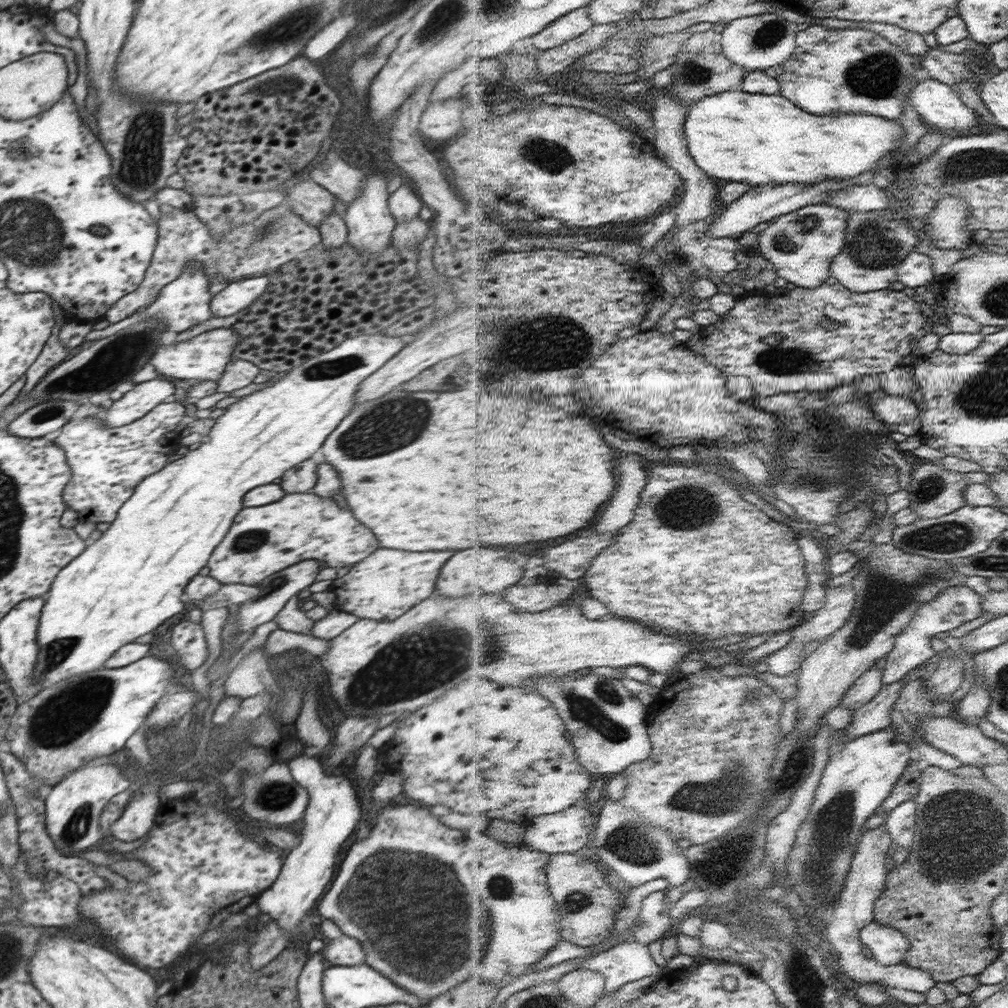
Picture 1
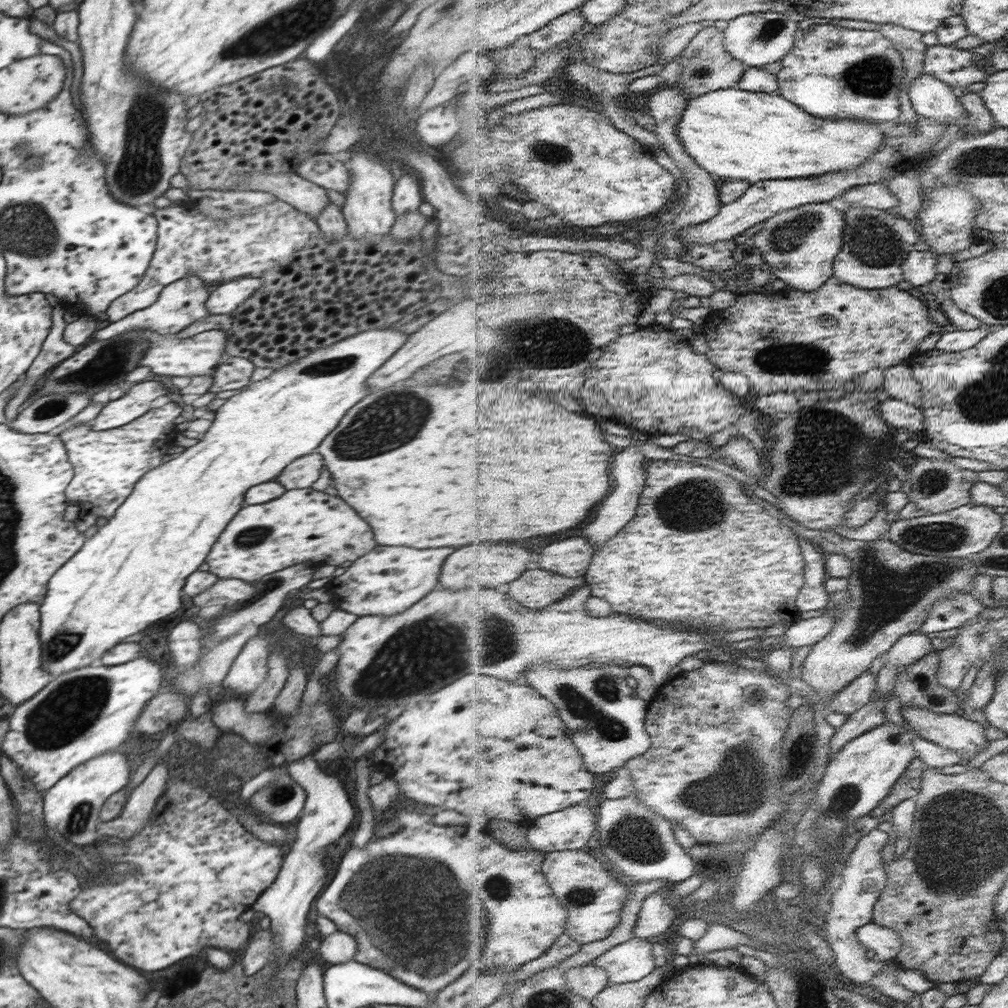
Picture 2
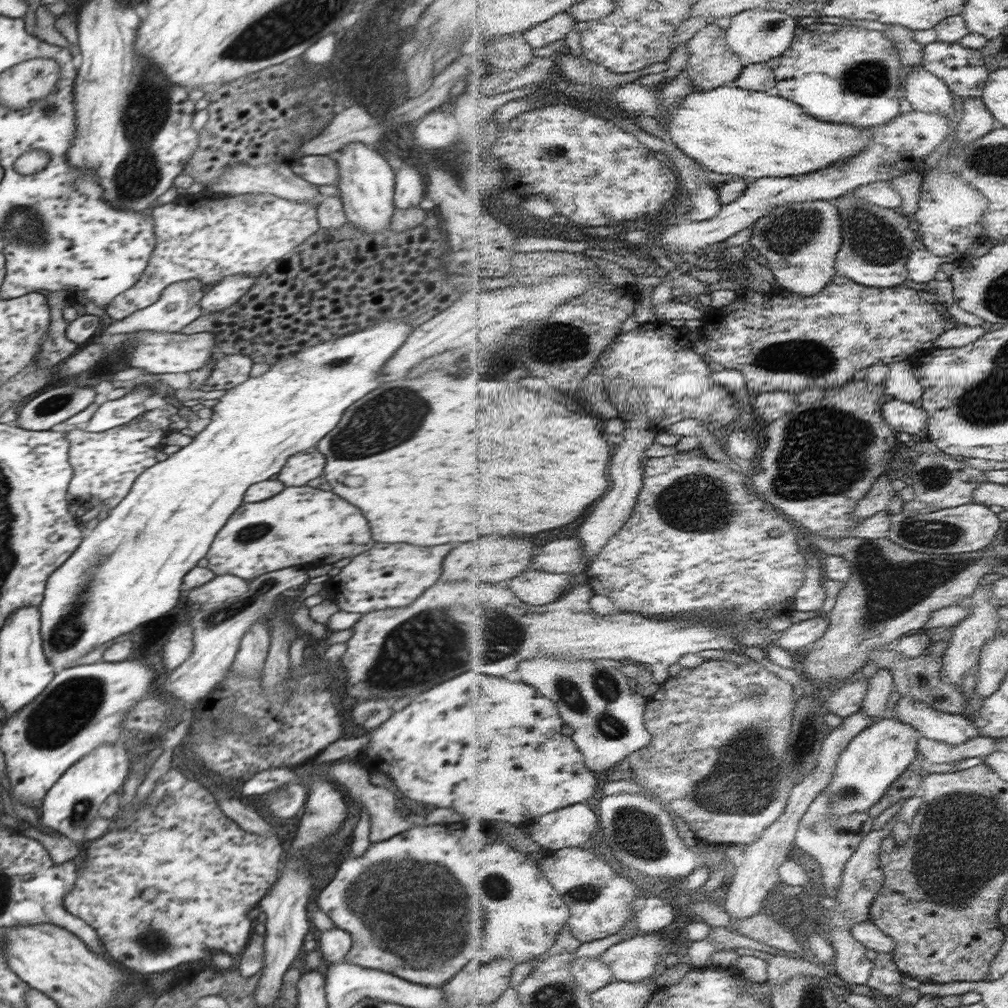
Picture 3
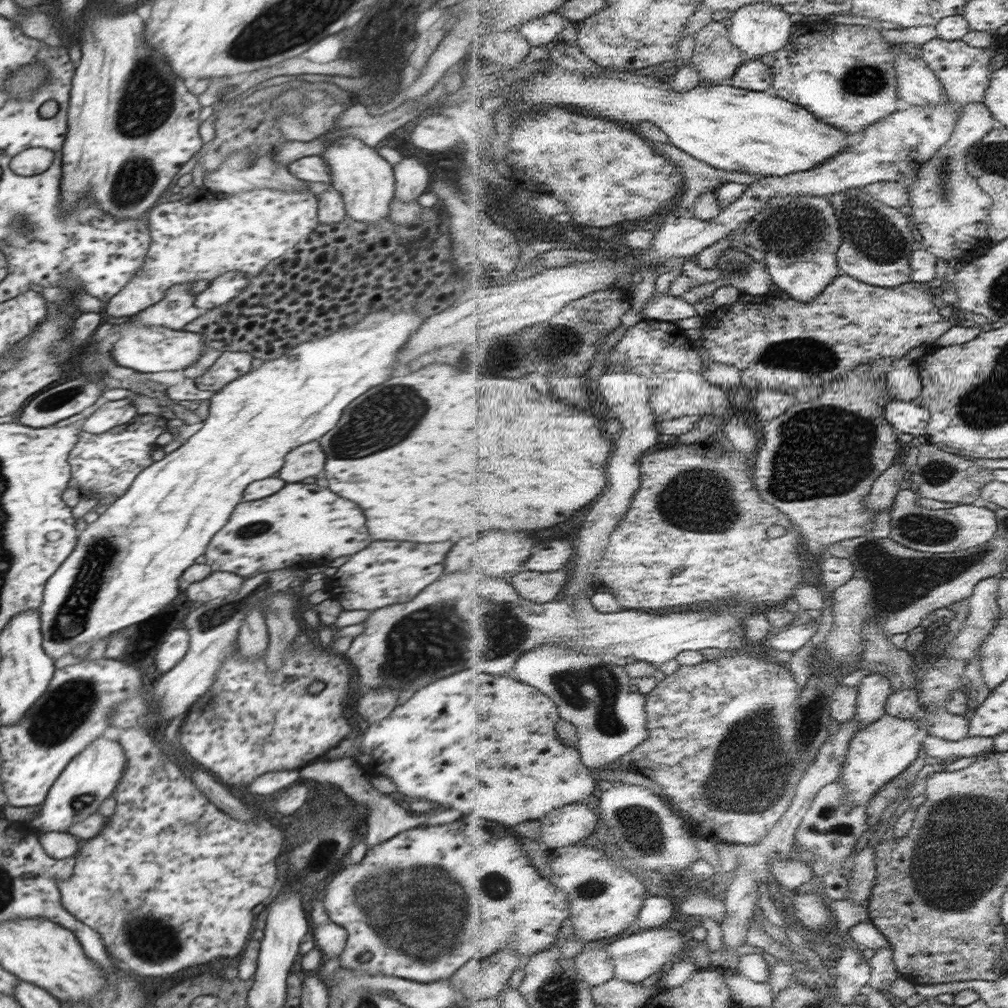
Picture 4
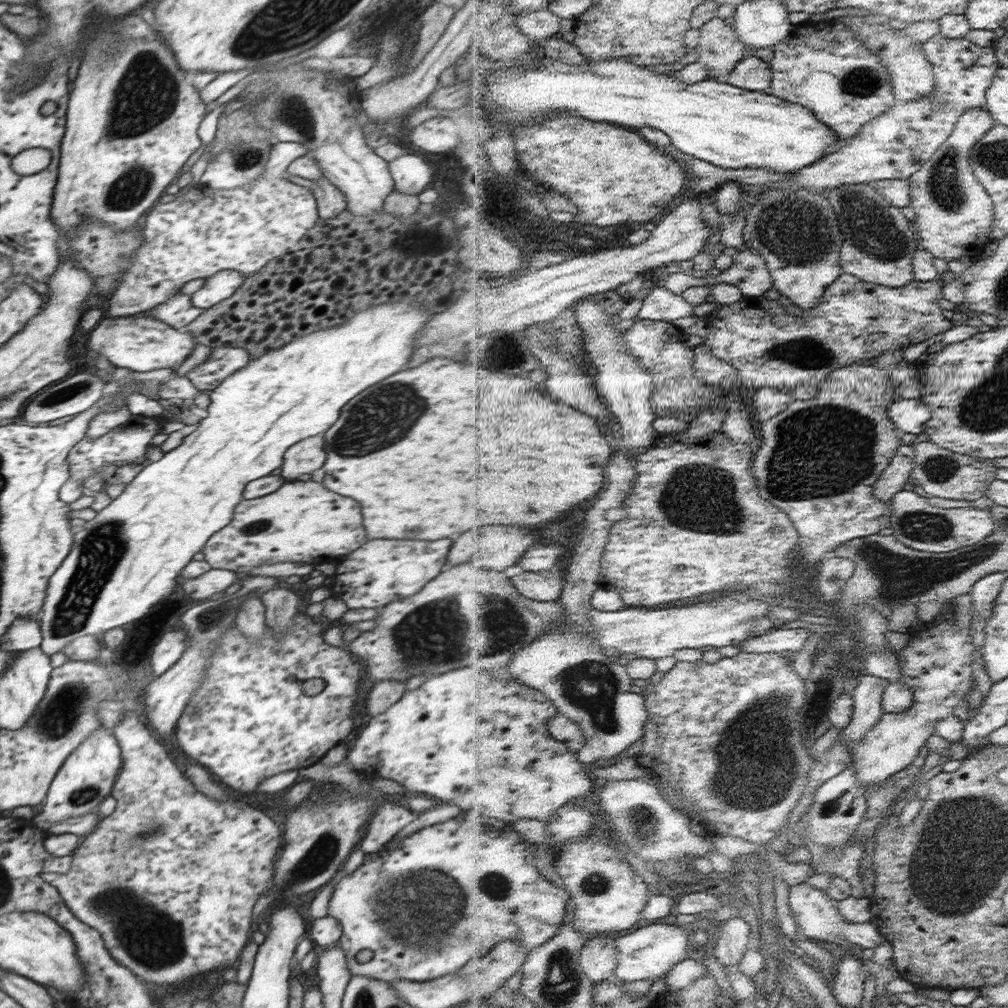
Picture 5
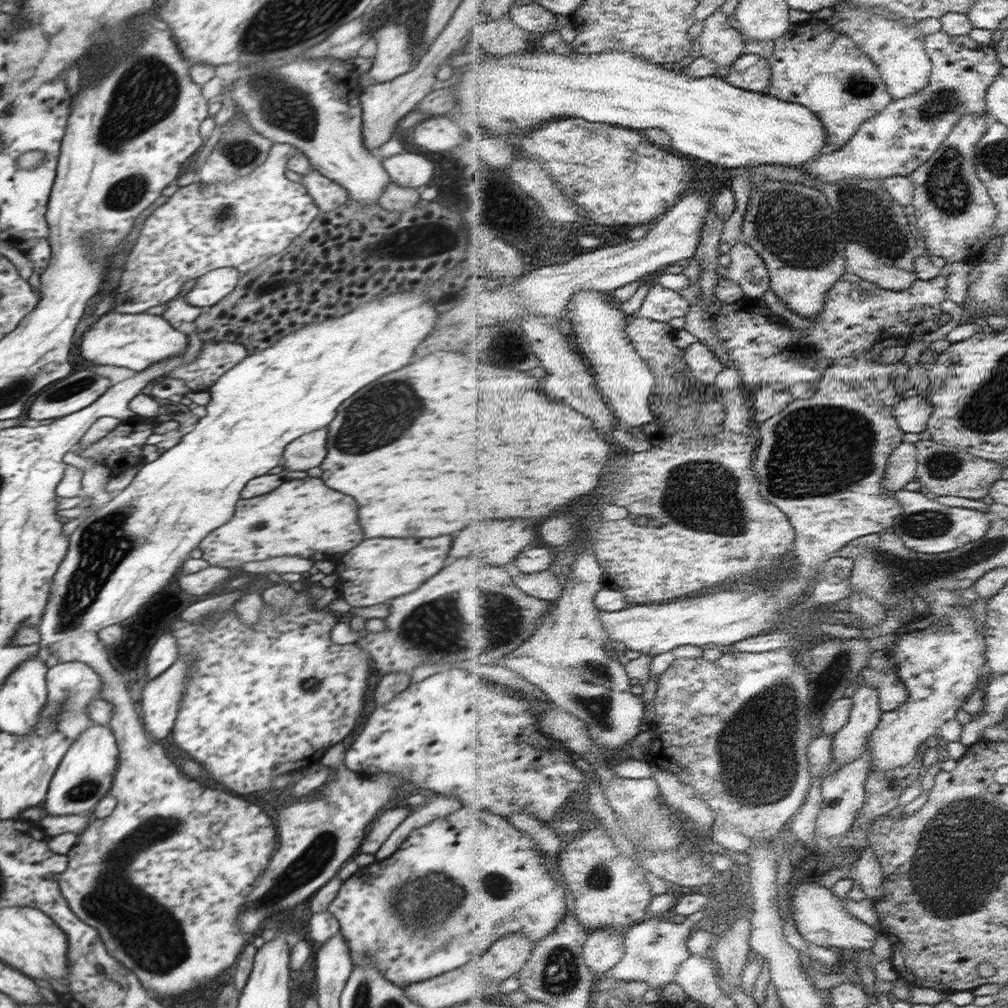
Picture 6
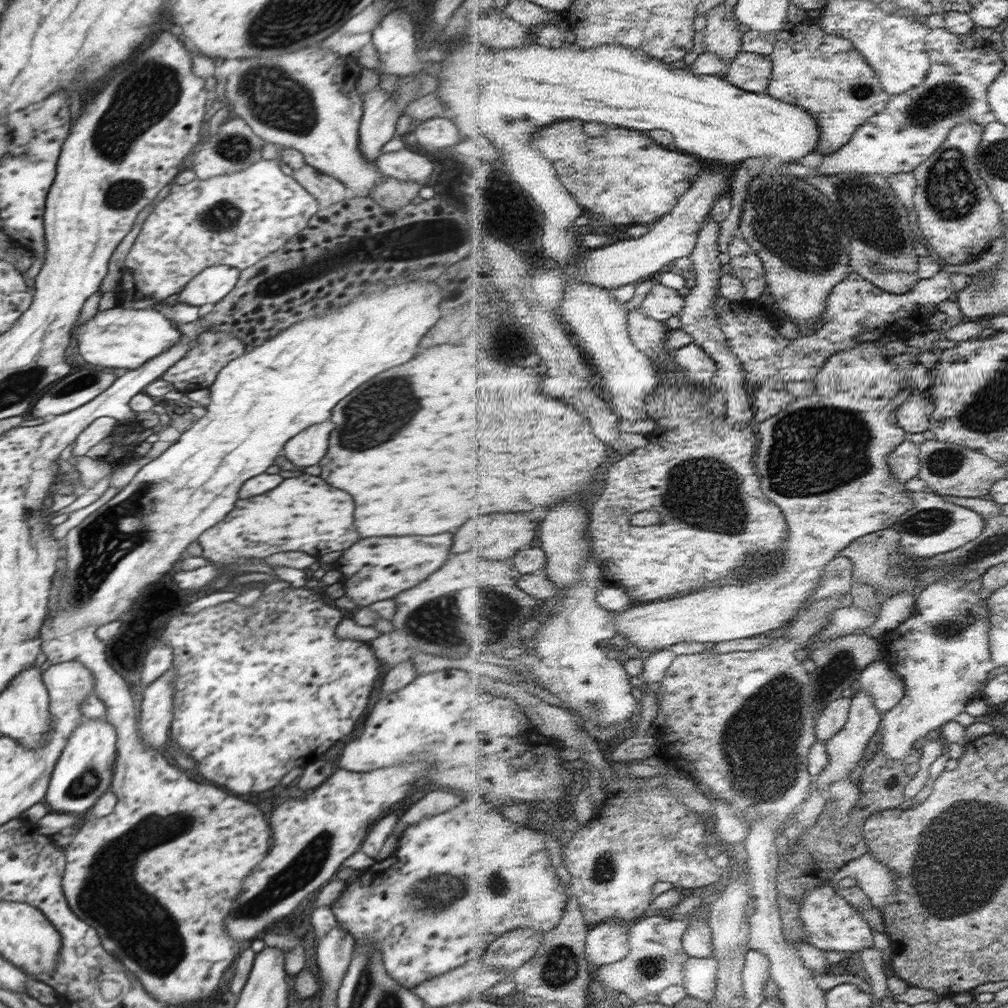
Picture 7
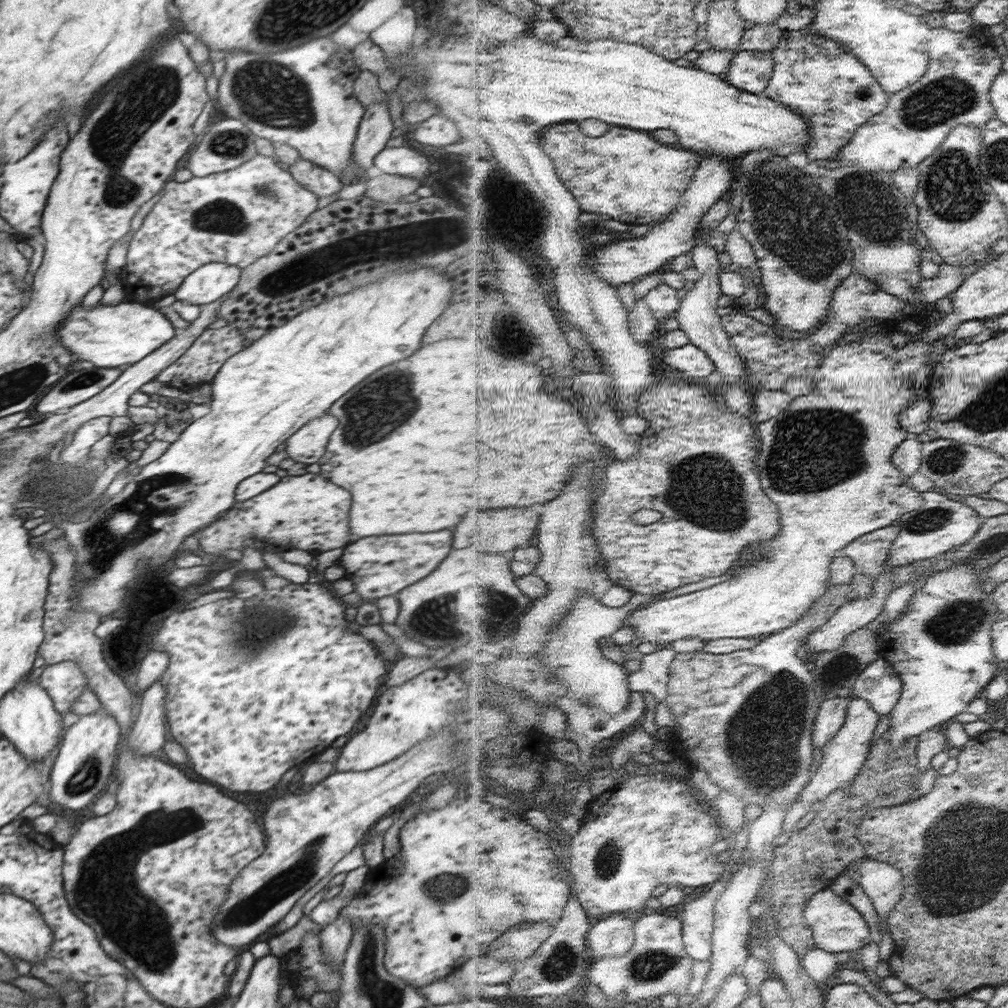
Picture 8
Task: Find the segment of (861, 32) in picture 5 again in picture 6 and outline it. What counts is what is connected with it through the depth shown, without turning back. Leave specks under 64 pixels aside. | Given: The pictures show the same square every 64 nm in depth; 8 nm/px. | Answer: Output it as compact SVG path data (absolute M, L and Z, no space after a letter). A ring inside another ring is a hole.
M843 2L834 6L838 13L827 19L833 29L854 37L860 48L864 49L878 64L880 72L889 84L890 92L896 99L914 96L919 90L929 86L933 64L926 50L925 37L914 25L898 25L892 19L886 19L865 4Z

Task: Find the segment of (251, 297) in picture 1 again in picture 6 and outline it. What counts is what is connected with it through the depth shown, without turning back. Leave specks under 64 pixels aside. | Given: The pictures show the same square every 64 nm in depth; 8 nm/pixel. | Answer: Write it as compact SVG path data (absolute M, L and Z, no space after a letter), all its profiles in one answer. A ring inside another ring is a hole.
M217 268L198 278L194 288L184 298L194 306L216 306L233 292L242 273L235 268Z

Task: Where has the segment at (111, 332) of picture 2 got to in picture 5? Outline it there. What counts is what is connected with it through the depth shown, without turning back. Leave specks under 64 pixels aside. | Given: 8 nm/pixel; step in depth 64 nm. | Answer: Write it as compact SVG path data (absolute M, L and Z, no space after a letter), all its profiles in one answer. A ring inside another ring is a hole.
M178 292L168 297L162 304L157 304L156 307L151 308L147 316L165 322L172 328L179 329L192 323L204 312L204 309L196 308L191 303L190 295Z

